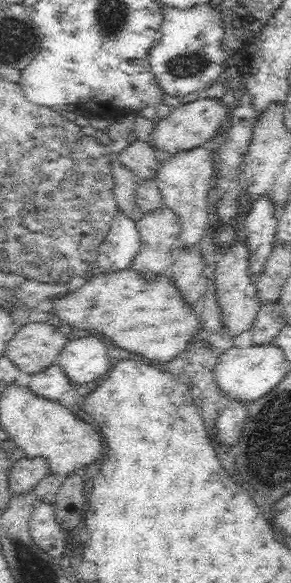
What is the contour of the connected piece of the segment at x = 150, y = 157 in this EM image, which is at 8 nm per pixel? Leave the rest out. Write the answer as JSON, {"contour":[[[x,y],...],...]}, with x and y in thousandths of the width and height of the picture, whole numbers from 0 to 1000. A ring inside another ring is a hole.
{"contour":[[[457,240],[405,266],[409,274],[436,286],[457,290],[474,305],[512,305],[533,302],[550,276],[540,274],[543,250],[515,240]]]}

